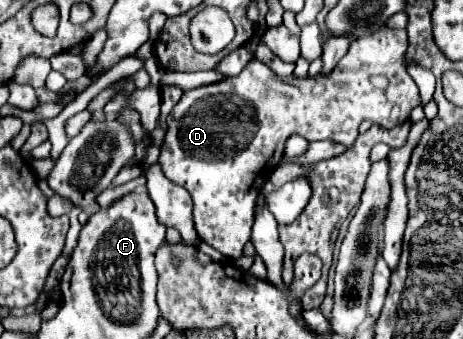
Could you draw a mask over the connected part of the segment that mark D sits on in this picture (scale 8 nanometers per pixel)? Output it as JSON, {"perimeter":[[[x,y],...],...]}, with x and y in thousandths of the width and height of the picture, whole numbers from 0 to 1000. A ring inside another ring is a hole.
{"perimeter":[[[827,83],[823,94],[806,94],[806,106],[784,106],[780,118],[762,118],[749,159],[737,171],[737,183],[728,189],[728,201],[719,206],[719,218],[711,224],[685,224],[685,230],[637,230],[637,224],[598,224],[585,201],[577,201],[568,183],[559,183],[555,171],[546,171],[516,224],[508,230],[486,230],[477,242],[464,242],[464,248],[447,248],[447,254],[430,254],[430,260],[417,260],[417,265],[404,265],[395,271],[391,295],[382,301],[382,313],[374,319],[374,336],[361,342],[361,395],[356,395],[356,413],[352,413],[352,431],[348,431],[348,460],[343,460],[343,484],[356,507],[356,519],[374,537],[382,537],[387,549],[395,549],[413,584],[417,584],[417,602],[421,602],[421,619],[417,619],[417,637],[421,637],[421,673],[425,673],[425,690],[438,714],[447,714],[451,726],[460,726],[464,737],[473,737],[482,755],[490,761],[516,761],[525,755],[525,726],[538,714],[542,702],[542,667],[551,655],[551,596],[555,596],[555,578],[559,578],[559,560],[564,549],[581,531],[581,513],[590,507],[590,490],[598,490],[611,466],[611,437],[616,437],[616,419],[624,401],[633,395],[650,395],[654,407],[663,407],[667,419],[676,413],[724,413],[724,419],[737,419],[745,425],[749,437],[762,431],[767,407],[771,407],[771,378],[784,354],[797,354],[797,360],[810,360],[827,378],[849,378],[849,372],[862,372],[870,366],[875,354],[883,354],[888,342],[888,324],[896,313],[909,307],[909,289],[905,289],[905,265],[901,265],[901,248],[892,242],[892,230],[879,218],[879,201],[875,201],[875,177],[870,177],[870,159],[875,159],[875,142],[879,142],[879,88],[875,83],[862,83],[862,88],[844,88],[844,83]]]}

